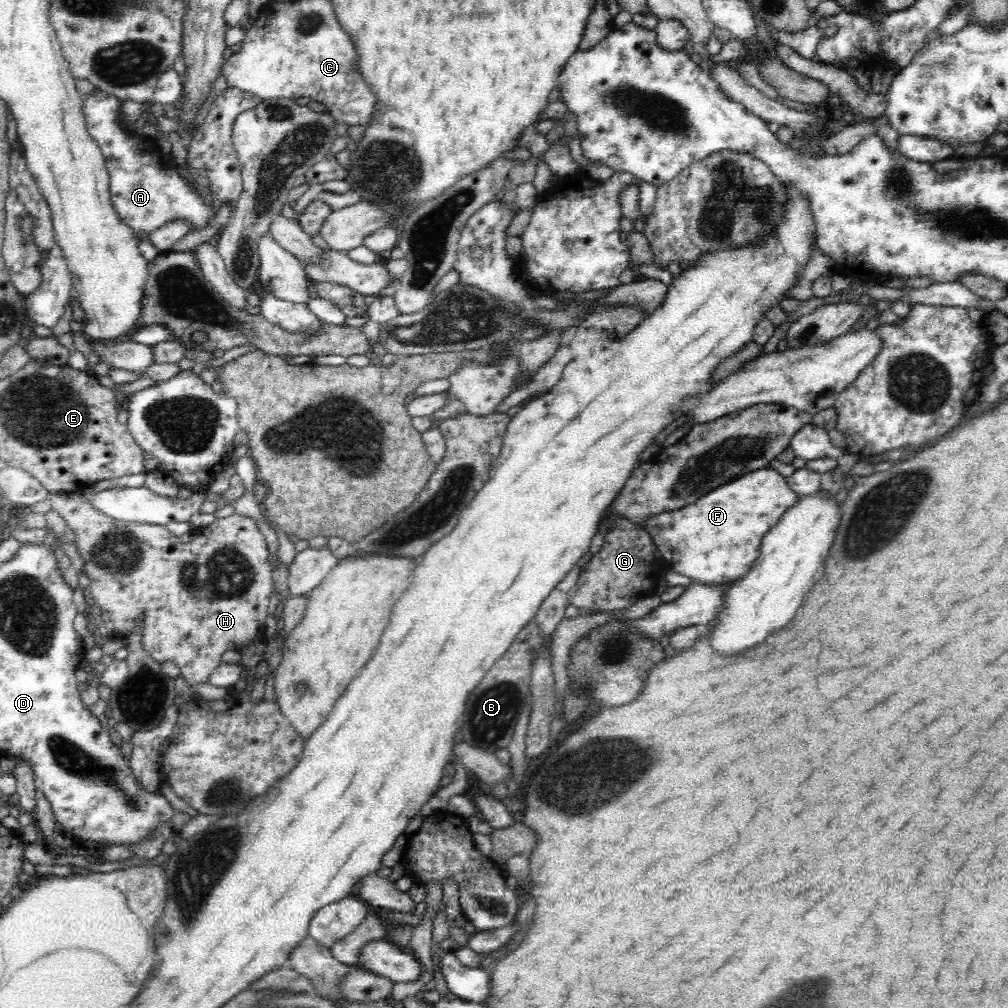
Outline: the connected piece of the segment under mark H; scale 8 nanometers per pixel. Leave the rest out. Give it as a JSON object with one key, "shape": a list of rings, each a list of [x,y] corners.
{"shape":[[[48,492],[46,499],[51,501],[52,513],[56,513],[60,516],[60,518],[66,522],[67,529],[72,530],[75,534],[76,541],[74,544],[76,544],[81,557],[84,559],[84,562],[86,562],[86,566],[84,566],[84,570],[86,570],[85,574],[91,580],[86,594],[94,598],[96,604],[100,606],[104,626],[109,631],[112,631],[113,635],[127,636],[131,633],[134,624],[136,624],[136,618],[141,616],[144,626],[141,639],[144,650],[148,653],[148,656],[152,657],[158,664],[166,661],[176,662],[180,667],[182,677],[186,679],[189,685],[199,685],[208,682],[214,669],[222,662],[221,654],[224,654],[226,650],[235,650],[240,653],[247,644],[250,644],[250,642],[256,640],[256,638],[258,639],[264,636],[266,628],[265,621],[267,618],[266,610],[270,602],[270,597],[273,594],[272,577],[270,577],[270,562],[268,560],[268,549],[265,537],[260,533],[256,522],[252,518],[237,513],[225,518],[217,518],[211,524],[205,526],[205,528],[193,530],[192,541],[183,544],[178,537],[173,536],[162,525],[122,522],[111,519],[94,509],[88,498],[81,498],[76,494]]]}

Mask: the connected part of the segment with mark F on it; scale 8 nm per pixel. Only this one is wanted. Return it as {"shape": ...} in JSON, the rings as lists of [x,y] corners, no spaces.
{"shape":[[[763,468],[746,473],[742,478],[728,482],[698,502],[684,506],[680,510],[668,511],[653,516],[647,520],[644,530],[647,531],[654,540],[654,545],[660,550],[664,558],[662,566],[670,566],[670,570],[684,574],[702,584],[727,584],[739,579],[746,574],[752,563],[758,558],[758,550],[762,544],[764,534],[777,524],[784,510],[788,510],[796,502],[797,494],[786,485],[785,477],[778,471],[771,468]]]}

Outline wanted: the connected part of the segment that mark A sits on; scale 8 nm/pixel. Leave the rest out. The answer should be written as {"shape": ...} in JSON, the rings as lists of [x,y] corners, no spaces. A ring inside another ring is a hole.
{"shape":[[[95,89],[82,100],[88,132],[97,142],[106,161],[110,201],[118,219],[132,229],[138,242],[164,223],[182,221],[190,230],[206,229],[216,217],[211,203],[205,203],[174,168],[173,160],[158,148],[156,137],[144,139],[130,135],[123,124],[121,100]]]}

